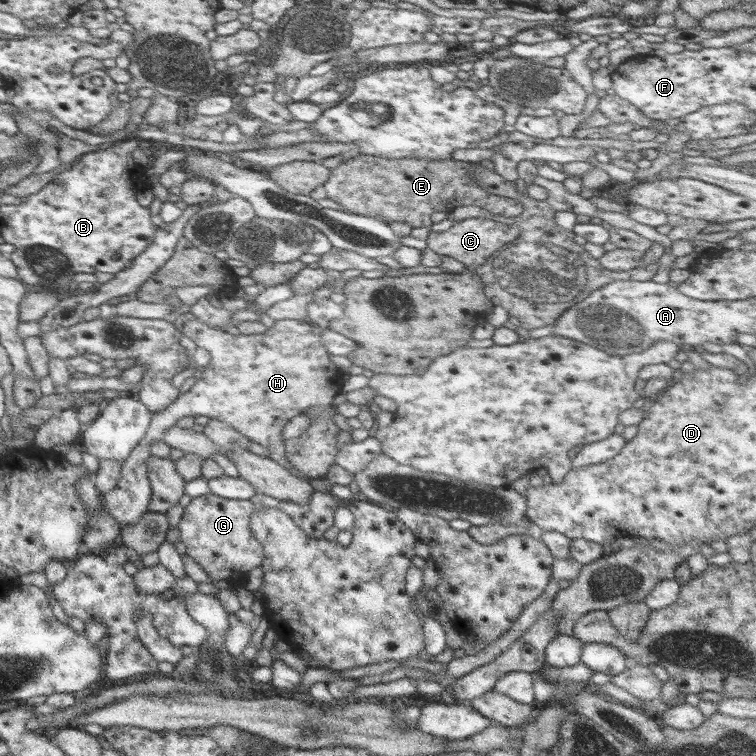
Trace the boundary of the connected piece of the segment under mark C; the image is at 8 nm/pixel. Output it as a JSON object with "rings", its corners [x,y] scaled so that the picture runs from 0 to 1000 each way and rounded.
{"rings":[[[623,287],[603,294],[589,307],[571,307],[565,312],[563,328],[583,339],[597,339],[612,349],[615,357],[624,360],[634,349],[642,347],[644,339],[660,331],[663,325],[671,324],[679,315],[689,308],[689,304],[664,290],[642,290],[638,287]]]}

